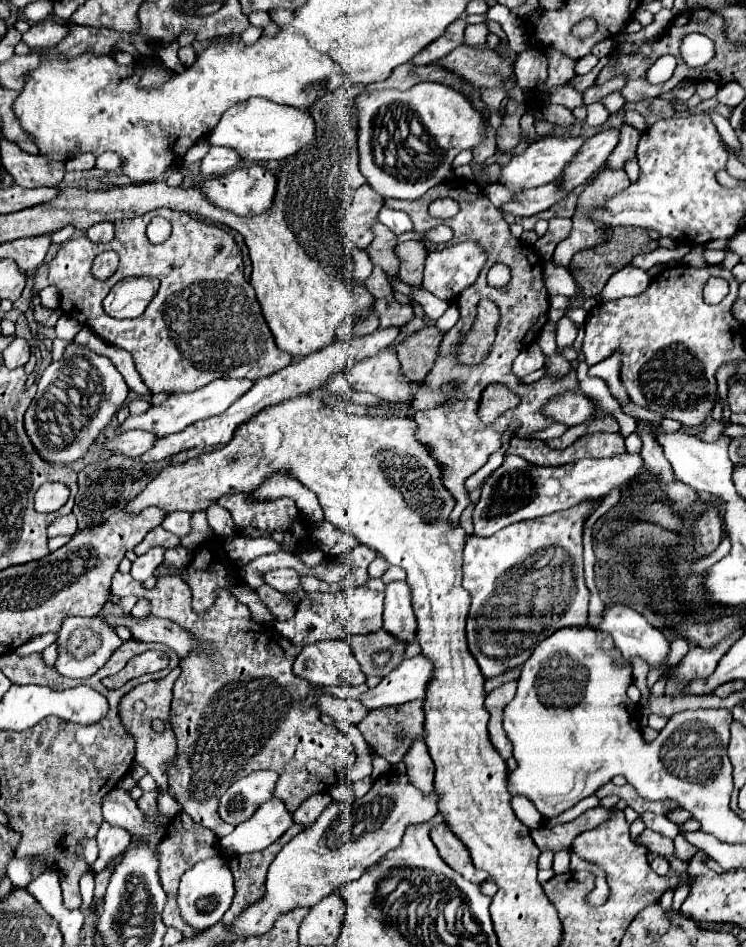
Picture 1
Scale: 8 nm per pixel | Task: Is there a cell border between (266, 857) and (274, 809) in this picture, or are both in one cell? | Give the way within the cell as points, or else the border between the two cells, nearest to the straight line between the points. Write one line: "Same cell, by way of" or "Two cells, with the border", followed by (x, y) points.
Two cells, with the border (230, 857), (263, 851), (267, 846), (272, 845), (272, 843), (275, 843), (284, 835), (292, 827), (293, 823)

